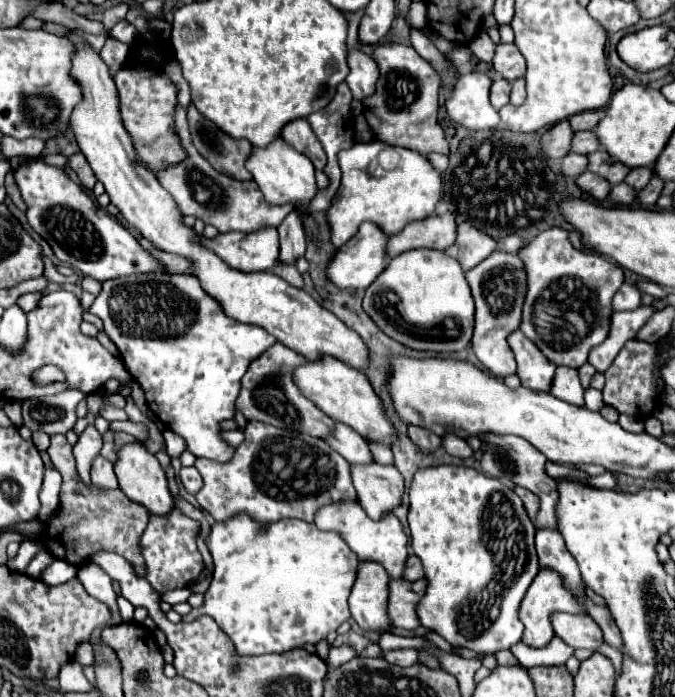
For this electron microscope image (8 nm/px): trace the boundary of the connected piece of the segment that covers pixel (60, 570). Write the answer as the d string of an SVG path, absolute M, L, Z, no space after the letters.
M57 559L43 572L40 579L50 586L55 586L76 577L79 568L77 566L76 572L75 565Z

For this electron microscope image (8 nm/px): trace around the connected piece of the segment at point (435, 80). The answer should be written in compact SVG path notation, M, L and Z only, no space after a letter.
M380 44L374 52L374 60L380 68L380 80L376 84L374 96L366 98L364 116L370 118L370 126L376 132L376 138L404 146L410 150L442 152L448 154L448 144L444 132L438 124L438 94L440 94L440 76L412 46L402 44Z

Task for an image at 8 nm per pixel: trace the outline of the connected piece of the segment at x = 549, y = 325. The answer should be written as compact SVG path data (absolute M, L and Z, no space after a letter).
M552 226L518 250L528 284L520 330L556 366L580 368L588 362L590 350L602 344L610 332L612 298L624 282L624 270L600 254L576 250L568 234L560 226Z

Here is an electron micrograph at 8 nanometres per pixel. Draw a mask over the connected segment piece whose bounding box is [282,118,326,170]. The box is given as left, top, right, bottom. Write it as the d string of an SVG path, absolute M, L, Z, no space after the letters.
M298 118L298 120L290 120L284 128L282 128L282 136L284 140L294 146L298 152L302 152L304 156L308 156L314 164L314 168L322 170L326 164L326 154L322 150L320 140L316 138L314 130L310 128L306 118Z

